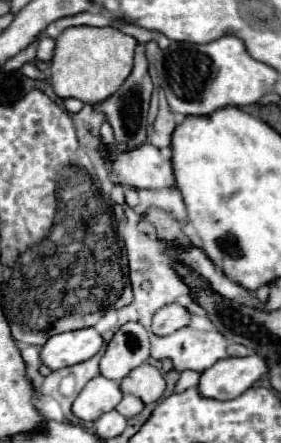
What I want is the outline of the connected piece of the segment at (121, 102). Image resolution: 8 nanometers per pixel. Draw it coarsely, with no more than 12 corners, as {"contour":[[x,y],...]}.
{"contour":[[144,44],[112,98],[94,106],[120,150],[146,142],[152,78]]}

